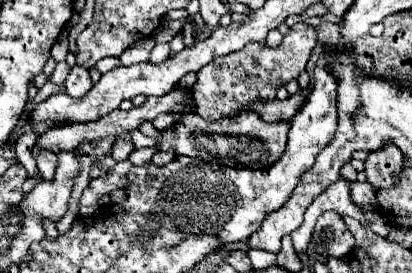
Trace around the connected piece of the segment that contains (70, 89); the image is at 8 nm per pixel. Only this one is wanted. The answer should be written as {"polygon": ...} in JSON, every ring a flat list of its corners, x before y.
{"polygon":[[83,66,71,68,71,72,69,72,67,80,65,80,65,86,67,86,67,94,73,96,73,98,85,96,85,92,89,92,89,88,93,86,89,70,83,68]]}

